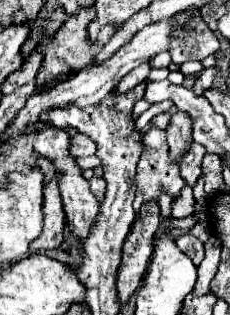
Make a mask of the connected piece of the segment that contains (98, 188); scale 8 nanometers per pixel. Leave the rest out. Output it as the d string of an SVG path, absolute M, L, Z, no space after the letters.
M92 176L92 178L90 178L90 190L92 190L92 194L96 196L96 200L102 202L102 200L104 200L104 194L106 194L106 182L104 182L104 178Z

